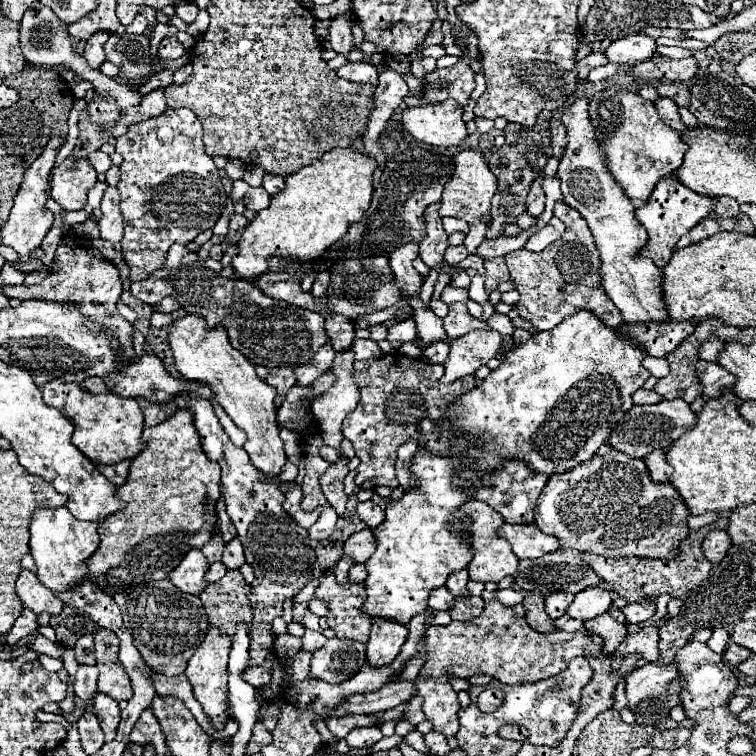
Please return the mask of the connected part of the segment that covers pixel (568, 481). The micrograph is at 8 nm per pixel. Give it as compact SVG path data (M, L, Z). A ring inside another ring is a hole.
M611 451L603 457L595 455L591 461L573 467L563 475L553 475L543 487L537 505L535 505L535 525L559 539L563 549L591 551L607 557L675 557L679 551L679 543L689 535L689 527L685 525L689 511L683 507L679 493L671 483L655 483L647 475L647 467L641 459L627 459L621 451Z

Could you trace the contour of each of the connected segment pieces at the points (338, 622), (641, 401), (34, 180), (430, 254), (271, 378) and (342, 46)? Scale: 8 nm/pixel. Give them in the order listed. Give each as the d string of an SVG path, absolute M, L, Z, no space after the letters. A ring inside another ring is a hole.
M331 571L323 573L317 599L329 601L327 625L335 631L337 639L355 639L365 643L369 639L371 617L363 613L365 587L359 585L337 585Z
M637 389L631 399L637 403L637 405L651 405L651 403L659 403L661 401L661 395L655 393L655 391L647 391L647 389Z
M51 133L49 137L49 143L45 145L43 153L33 161L33 165L25 171L23 175L23 183L15 195L15 205L9 213L9 219L3 227L3 245L9 245L13 247L21 261L29 261L29 255L39 247L39 243L43 241L43 237L49 233L51 225L53 225L53 213L47 209L47 197L49 197L49 173L53 169L53 163L55 163L55 157L61 149L61 145L65 143L63 135L61 133Z
M433 203L431 207L427 207L427 219L425 219L425 225L427 225L427 237L421 241L419 245L419 257L423 259L423 263L437 271L439 275L441 273L447 273L451 277L451 281L455 279L457 275L457 265L449 265L445 263L445 249L449 247L447 243L447 233L441 225L441 215L439 215L439 203Z
M279 367L279 369L271 369L267 379L265 379L267 385L273 385L277 389L277 397L275 397L275 407L279 409L283 399L287 397L287 391L297 383L297 377L293 373L291 367Z
M341 15L331 19L331 29L329 29L329 43L333 45L335 53L349 55L349 51L355 49L353 45L353 35L351 35L351 19L349 15Z

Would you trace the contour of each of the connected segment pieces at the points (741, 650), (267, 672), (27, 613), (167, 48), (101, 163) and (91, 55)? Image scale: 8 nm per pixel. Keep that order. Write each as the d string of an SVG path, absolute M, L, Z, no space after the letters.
M729 643L727 645L727 649L725 649L725 653L723 653L723 657L727 659L727 663L729 665L737 665L737 663L741 663L743 659L749 659L753 653L751 651L747 651L747 647L739 647L737 643Z
M275 655L267 657L267 661L263 663L263 667L249 667L243 673L243 679L247 679L247 683L251 683L255 689L267 685L269 679L271 679L271 665L273 665L273 661L275 661Z
M25 609L17 617L17 621L11 627L11 631L5 635L7 637L7 645L15 645L19 639L23 639L23 637L27 637L27 635L31 635L35 631L37 631L37 615L31 609Z
M167 37L161 41L161 47L159 47L161 59L179 59L183 53L185 53L185 47L175 37Z
M95 151L89 155L89 163L95 167L97 173L105 173L111 167L111 159L103 151Z
M97 31L87 43L85 43L85 51L83 51L83 57L87 59L89 67L91 69L99 69L105 61L105 53L103 53L103 45L105 41L109 39L109 33L107 31Z

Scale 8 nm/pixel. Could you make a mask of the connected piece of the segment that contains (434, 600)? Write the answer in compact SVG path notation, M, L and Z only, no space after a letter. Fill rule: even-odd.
M441 587L441 589L435 589L429 597L429 609L435 609L435 611L449 611L453 607L453 595L449 593L447 587Z

